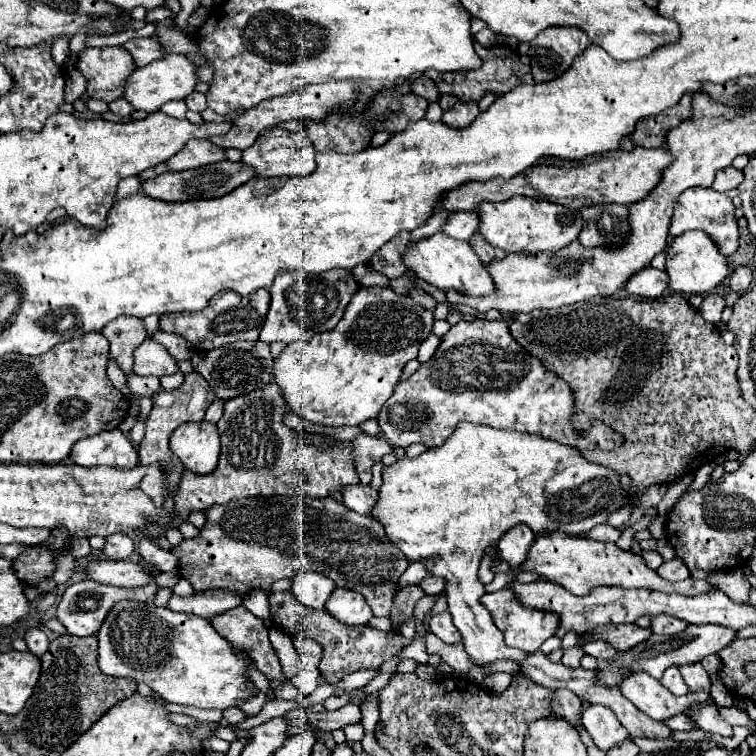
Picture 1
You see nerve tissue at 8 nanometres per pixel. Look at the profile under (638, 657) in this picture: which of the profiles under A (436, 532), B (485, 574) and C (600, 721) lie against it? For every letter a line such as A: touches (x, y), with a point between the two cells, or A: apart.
A: touches (603, 683)
B: apart
C: apart

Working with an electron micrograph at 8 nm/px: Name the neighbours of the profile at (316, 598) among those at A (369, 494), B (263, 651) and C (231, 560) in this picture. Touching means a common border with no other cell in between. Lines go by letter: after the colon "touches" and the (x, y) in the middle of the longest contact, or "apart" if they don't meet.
A: apart
B: apart
C: touches (317, 572)

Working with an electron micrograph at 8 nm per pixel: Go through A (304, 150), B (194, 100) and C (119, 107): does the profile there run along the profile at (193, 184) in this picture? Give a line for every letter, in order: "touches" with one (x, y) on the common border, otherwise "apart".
A: touches (249, 166)
B: apart
C: apart

